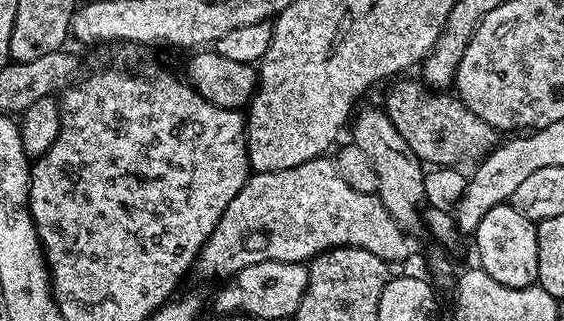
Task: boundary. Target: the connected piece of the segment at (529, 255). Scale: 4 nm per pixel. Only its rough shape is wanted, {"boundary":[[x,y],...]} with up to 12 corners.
{"boundary":[[511,202],[477,223],[479,270],[510,289],[538,280],[536,223]]}

